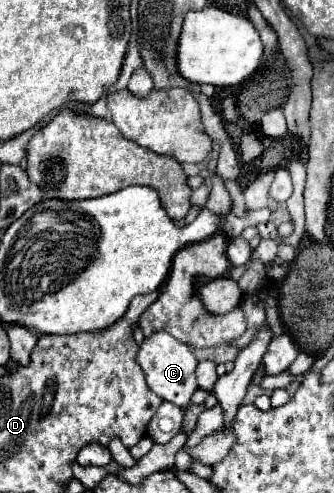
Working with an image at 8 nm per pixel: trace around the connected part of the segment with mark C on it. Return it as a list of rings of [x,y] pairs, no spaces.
[[[153,333],[151,337],[147,337],[143,341],[143,345],[137,353],[137,361],[145,371],[147,385],[151,391],[155,391],[161,399],[165,399],[177,407],[191,405],[191,397],[199,387],[197,387],[197,379],[195,379],[197,359],[187,345],[183,345],[169,333]]]

